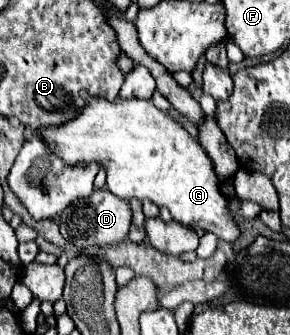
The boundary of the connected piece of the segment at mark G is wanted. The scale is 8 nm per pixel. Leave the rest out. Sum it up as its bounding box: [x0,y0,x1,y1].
[41,96,241,244]

